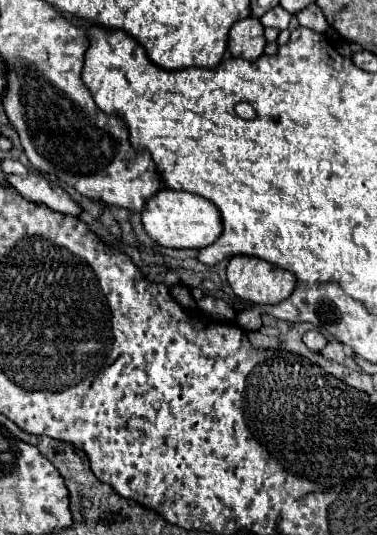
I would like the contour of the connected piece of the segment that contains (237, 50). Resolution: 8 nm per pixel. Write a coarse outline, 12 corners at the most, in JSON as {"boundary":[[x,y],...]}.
{"boundary":[[259,19],[231,27],[227,47],[233,57],[255,61],[267,41]]}

